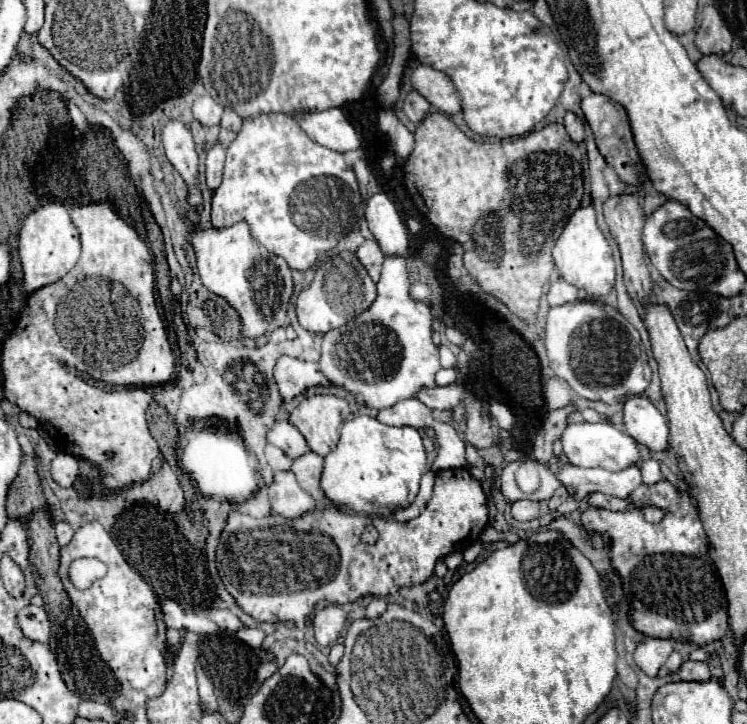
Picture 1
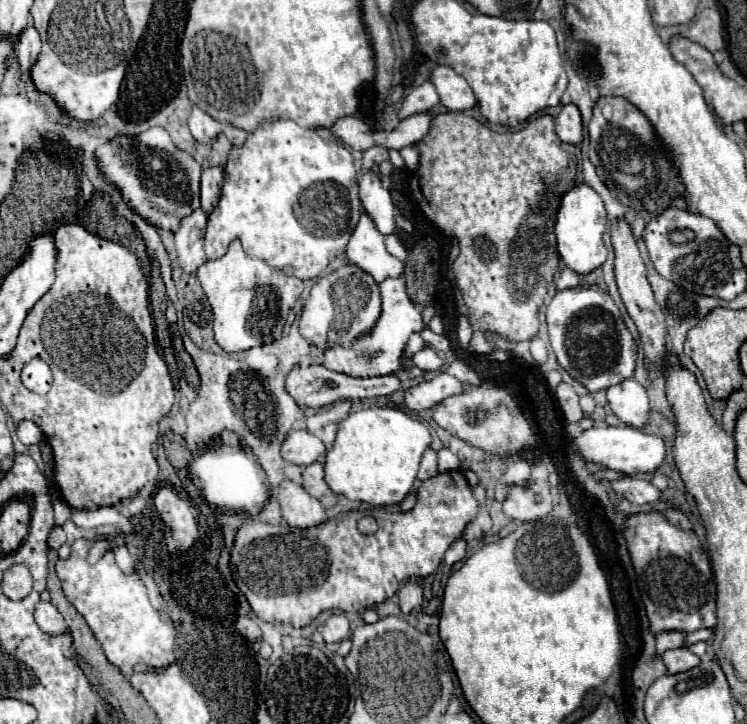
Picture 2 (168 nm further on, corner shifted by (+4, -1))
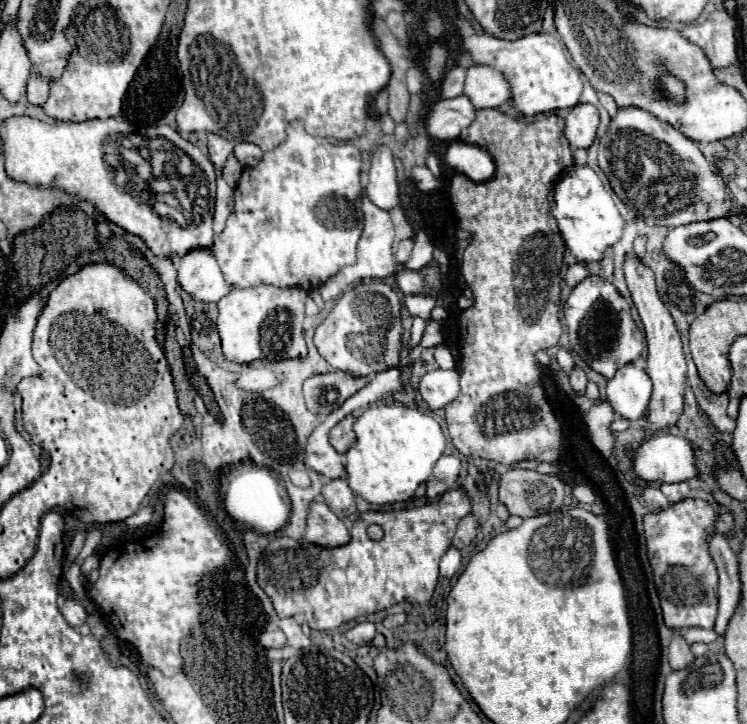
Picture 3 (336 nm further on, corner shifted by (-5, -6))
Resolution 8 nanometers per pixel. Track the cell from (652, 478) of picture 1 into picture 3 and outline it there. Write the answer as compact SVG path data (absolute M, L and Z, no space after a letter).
M662 483L660 489L670 499L670 503L678 503L678 501L686 499L688 493L690 493L688 483Z

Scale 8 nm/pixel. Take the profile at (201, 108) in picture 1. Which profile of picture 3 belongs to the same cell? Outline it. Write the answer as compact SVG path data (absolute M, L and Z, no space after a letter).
M208 135L208 153L210 153L210 161L216 165L216 167L222 167L224 161L228 159L228 155L232 153L234 149L234 143L220 137L220 135Z

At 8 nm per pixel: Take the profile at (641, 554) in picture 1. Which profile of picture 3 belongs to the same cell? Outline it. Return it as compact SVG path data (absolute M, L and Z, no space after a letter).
M684 499L666 511L644 517L648 559L654 571L664 623L670 629L714 629L718 613L718 573L708 553L708 537L716 527L720 527L720 519L714 515L712 505L702 499Z

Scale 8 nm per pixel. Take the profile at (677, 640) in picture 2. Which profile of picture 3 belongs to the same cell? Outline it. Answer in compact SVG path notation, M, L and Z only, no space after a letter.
M690 627L690 629L682 629L680 631L686 639L688 645L694 645L694 643L712 643L718 635L714 631L708 631L708 629L700 629L700 627Z

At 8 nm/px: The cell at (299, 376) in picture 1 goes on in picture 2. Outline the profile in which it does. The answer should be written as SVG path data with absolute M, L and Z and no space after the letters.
M309 366L309 368L293 368L287 376L287 390L295 398L299 406L309 408L321 408L327 404L333 404L337 400L353 400L353 398L375 398L375 396L389 396L395 390L401 388L401 382L397 376L371 376L371 378L353 378L341 372L333 372L325 366Z

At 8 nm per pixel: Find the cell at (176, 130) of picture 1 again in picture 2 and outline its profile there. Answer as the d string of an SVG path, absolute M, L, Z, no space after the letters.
M199 208L195 210L195 214L183 218L183 226L175 232L177 264L185 274L195 274L197 268L207 262L207 256L203 252L205 224L207 224L207 216Z

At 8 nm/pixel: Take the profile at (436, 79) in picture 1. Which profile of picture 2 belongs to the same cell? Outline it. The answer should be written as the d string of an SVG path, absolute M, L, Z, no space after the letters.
M437 66L431 72L431 82L439 90L441 104L449 110L469 110L477 104L477 98L467 80L451 66Z

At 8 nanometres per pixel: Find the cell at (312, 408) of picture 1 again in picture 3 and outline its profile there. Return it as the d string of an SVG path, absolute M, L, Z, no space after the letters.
M346 415L336 427L330 429L328 437L330 437L332 447L334 447L338 453L346 453L346 449L354 443L354 439L356 439L356 435L354 435L354 431L352 431L354 421L356 421L354 415Z

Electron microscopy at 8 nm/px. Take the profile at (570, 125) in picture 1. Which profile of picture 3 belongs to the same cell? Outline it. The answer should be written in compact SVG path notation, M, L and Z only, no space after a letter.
M576 105L566 117L564 135L572 149L588 149L596 137L598 127L598 109L594 105Z

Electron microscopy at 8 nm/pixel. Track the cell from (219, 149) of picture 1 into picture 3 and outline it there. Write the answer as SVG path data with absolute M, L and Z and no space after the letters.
M218 175L216 177L216 183L218 183L218 191L216 191L216 211L214 211L214 233L220 233L224 229L224 223L226 223L226 217L230 215L232 211L232 195L234 195L234 189Z

